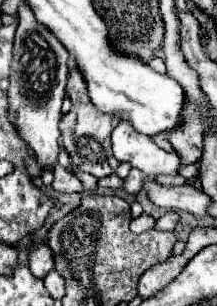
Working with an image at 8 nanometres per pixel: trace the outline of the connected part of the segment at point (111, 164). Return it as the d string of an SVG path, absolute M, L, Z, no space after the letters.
M72 68L68 72L66 94L72 100L72 108L68 114L62 116L60 130L62 130L62 144L68 150L72 164L76 164L82 172L88 172L96 178L114 174L116 168L120 166L120 162L112 156L112 148L110 148L112 120L116 120L116 116L106 116L104 112L98 112L94 104L90 104L90 96L86 92L86 80L82 80L82 72L78 72L78 68Z

